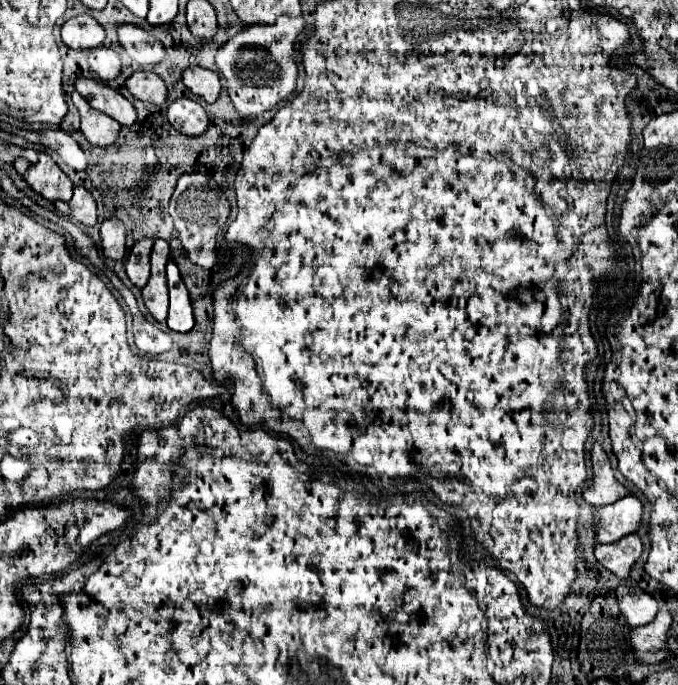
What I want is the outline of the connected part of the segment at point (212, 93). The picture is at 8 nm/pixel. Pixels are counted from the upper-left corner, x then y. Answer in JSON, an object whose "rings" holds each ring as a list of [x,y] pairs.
{"rings":[[[201,66],[185,68],[181,74],[181,80],[191,94],[199,96],[205,102],[215,102],[219,98],[219,92],[221,92],[219,76],[207,68],[201,68]]]}

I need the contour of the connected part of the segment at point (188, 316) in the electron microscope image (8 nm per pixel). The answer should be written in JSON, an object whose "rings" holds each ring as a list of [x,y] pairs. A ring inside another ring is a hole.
{"rings":[[[169,262],[167,266],[167,280],[169,280],[169,302],[171,302],[167,326],[175,332],[189,332],[195,326],[193,306],[191,306],[189,290],[185,288],[175,262]]]}

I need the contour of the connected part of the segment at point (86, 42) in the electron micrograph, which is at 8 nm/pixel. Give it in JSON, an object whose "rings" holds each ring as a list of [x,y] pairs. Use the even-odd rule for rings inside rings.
{"rings":[[[81,14],[67,20],[61,26],[61,36],[63,36],[63,42],[73,50],[97,48],[105,40],[105,30],[93,16]]]}

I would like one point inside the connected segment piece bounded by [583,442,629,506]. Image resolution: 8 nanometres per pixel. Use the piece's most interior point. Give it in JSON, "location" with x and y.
{"location":[605,489]}

